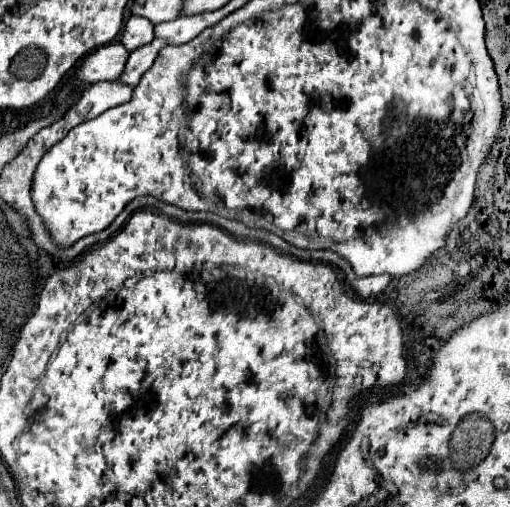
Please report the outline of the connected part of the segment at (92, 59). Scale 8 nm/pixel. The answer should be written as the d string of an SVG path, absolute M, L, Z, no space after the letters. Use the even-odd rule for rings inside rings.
M119 42L101 46L83 60L75 76L77 80L89 82L89 84L95 84L101 80L117 80L125 68L127 58L129 58L129 52Z

